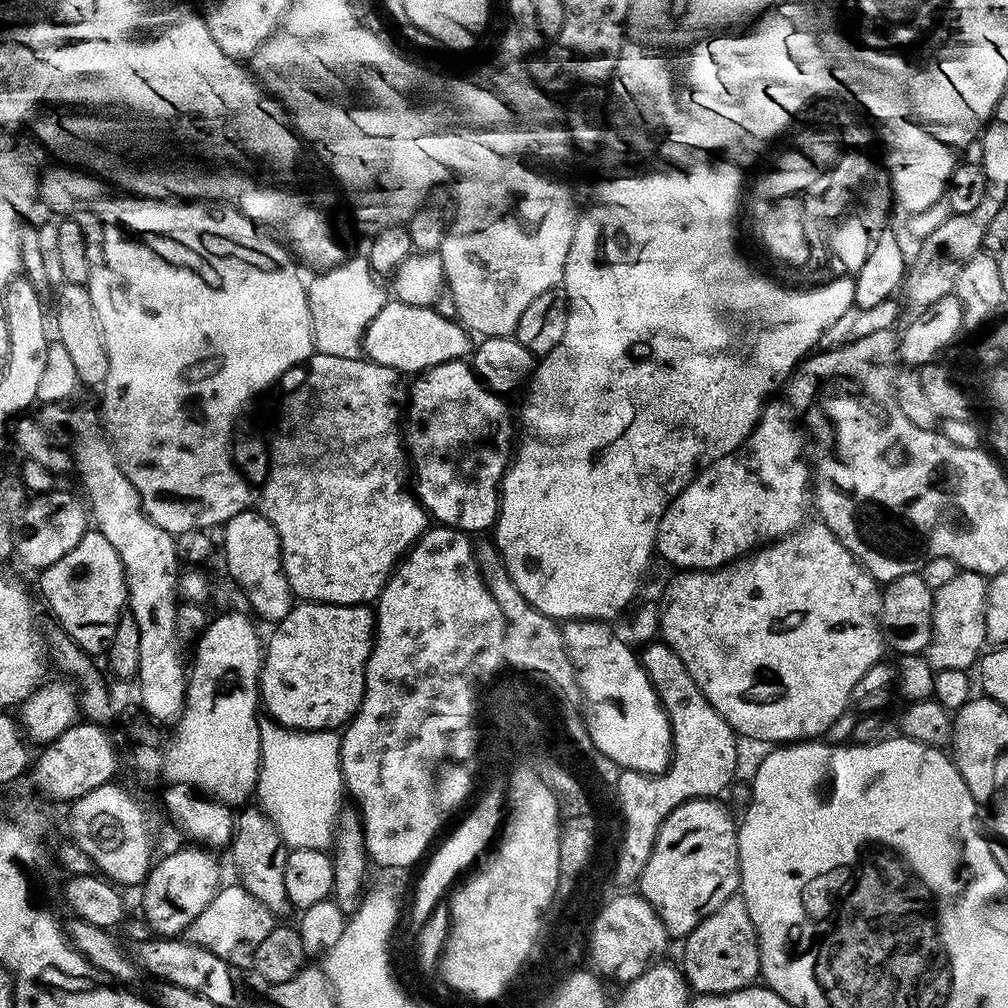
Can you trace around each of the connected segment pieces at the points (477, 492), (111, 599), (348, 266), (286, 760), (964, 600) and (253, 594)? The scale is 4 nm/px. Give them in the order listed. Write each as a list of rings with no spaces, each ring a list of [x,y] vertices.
[[[461,360],[449,361],[434,366],[416,380],[412,398],[420,411],[420,433],[416,436],[416,445],[411,445],[410,460],[414,465],[414,491],[431,519],[446,528],[477,534],[487,528],[489,531],[500,514],[500,485],[514,459],[516,420],[511,406],[503,400],[505,397],[479,375],[476,377],[466,365]]]
[[[89,530],[84,537],[70,550],[68,554],[62,554],[58,562],[43,569],[39,573],[40,592],[48,602],[49,608],[56,615],[63,631],[67,632],[85,652],[89,654],[103,653],[112,643],[112,635],[116,632],[116,623],[125,615],[128,602],[128,587],[124,577],[122,558],[118,558],[118,550],[110,546],[110,538],[103,536],[98,530]]]
[[[365,255],[345,259],[338,267],[315,273],[307,283],[313,349],[323,357],[357,358],[362,352],[362,338],[369,322],[388,301],[388,292],[373,272]]]
[[[275,718],[267,719],[260,720],[260,773],[255,791],[255,795],[260,796],[259,807],[271,818],[274,826],[278,826],[289,849],[327,849],[333,843],[338,827],[336,803],[346,792],[344,778],[340,774],[340,736],[332,730],[297,732],[295,728],[284,727]]]
[[[957,571],[950,582],[932,594],[932,633],[926,649],[930,666],[942,670],[968,670],[979,661],[986,648],[989,581],[981,572]]]
[[[245,510],[234,514],[222,525],[224,532],[224,564],[228,567],[228,576],[240,587],[242,595],[248,599],[251,611],[257,617],[269,620],[269,625],[280,623],[294,607],[294,593],[286,578],[286,570],[282,562],[282,550],[278,530],[264,516],[263,511]]]

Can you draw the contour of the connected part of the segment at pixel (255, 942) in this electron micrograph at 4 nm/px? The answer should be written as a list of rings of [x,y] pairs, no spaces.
[[[239,883],[221,887],[216,896],[202,910],[200,917],[192,923],[191,935],[197,944],[203,945],[222,959],[229,960],[234,965],[243,965],[243,960],[251,961],[256,955],[256,947],[270,934],[274,926],[274,914],[259,900],[241,888]]]

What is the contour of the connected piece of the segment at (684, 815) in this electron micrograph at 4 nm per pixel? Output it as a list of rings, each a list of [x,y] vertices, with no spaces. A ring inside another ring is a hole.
[[[716,798],[688,800],[678,806],[660,824],[654,848],[638,881],[639,895],[643,896],[664,921],[669,933],[683,938],[694,931],[726,898],[737,895],[740,887],[740,857],[736,855],[737,821],[720,805]]]

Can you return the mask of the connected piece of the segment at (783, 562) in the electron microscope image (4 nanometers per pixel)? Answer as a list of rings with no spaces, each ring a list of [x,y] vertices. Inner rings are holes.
[[[823,522],[805,523],[803,528],[775,540],[773,544],[766,544],[747,556],[741,556],[730,564],[723,564],[720,568],[710,568],[706,572],[693,572],[680,570],[676,577],[668,584],[664,592],[662,607],[660,609],[660,632],[663,643],[673,648],[682,658],[686,670],[694,678],[694,682],[704,691],[705,698],[722,718],[728,727],[736,733],[737,737],[749,736],[752,740],[765,740],[768,746],[783,746],[797,742],[812,742],[823,734],[827,728],[832,728],[840,720],[844,711],[849,711],[852,691],[858,678],[870,670],[870,666],[881,663],[884,650],[886,651],[886,632],[880,619],[881,589],[877,581],[872,579],[867,568],[851,556],[846,546],[829,530]]]

